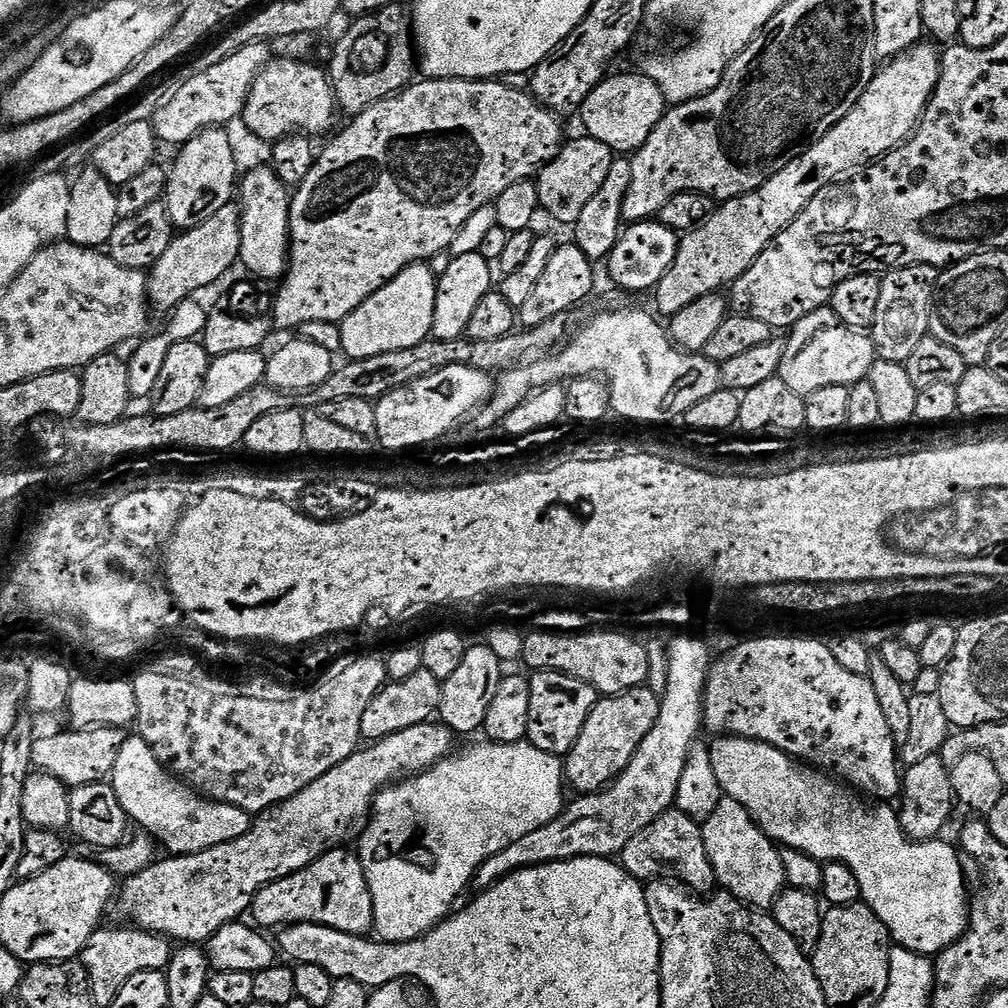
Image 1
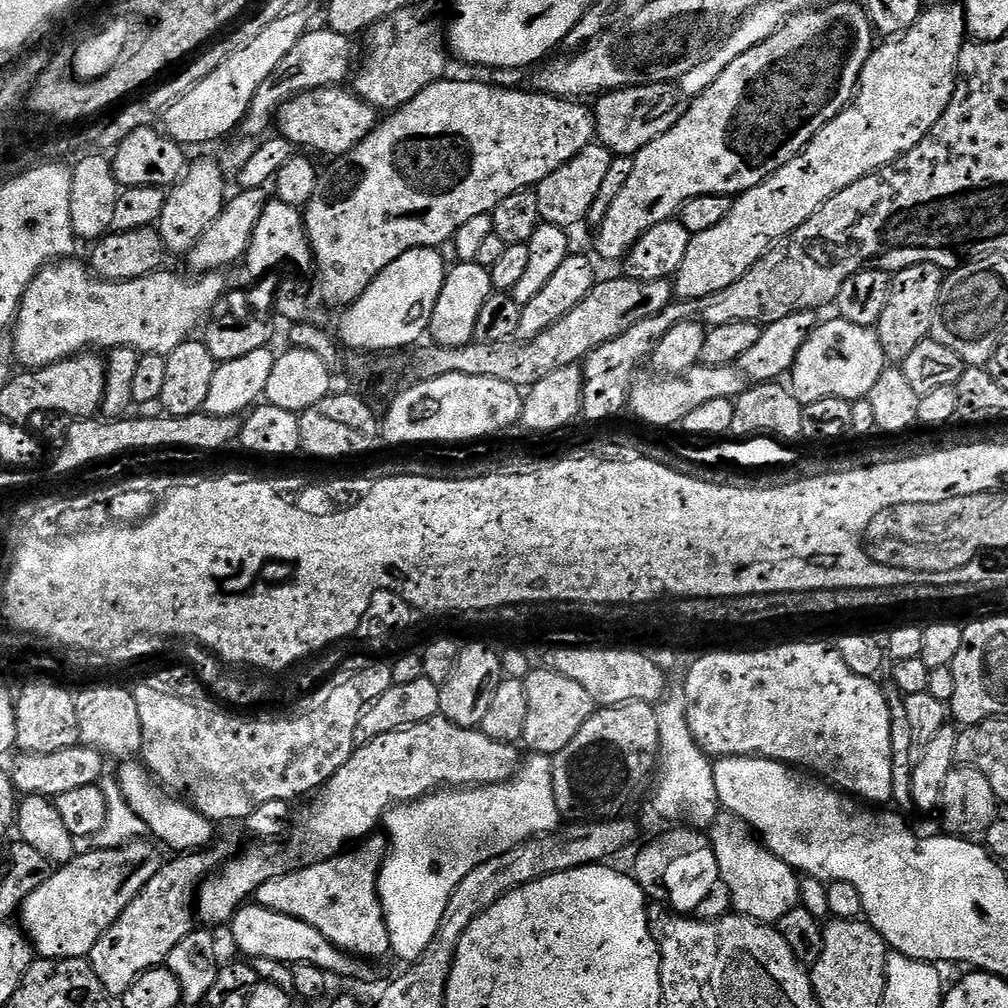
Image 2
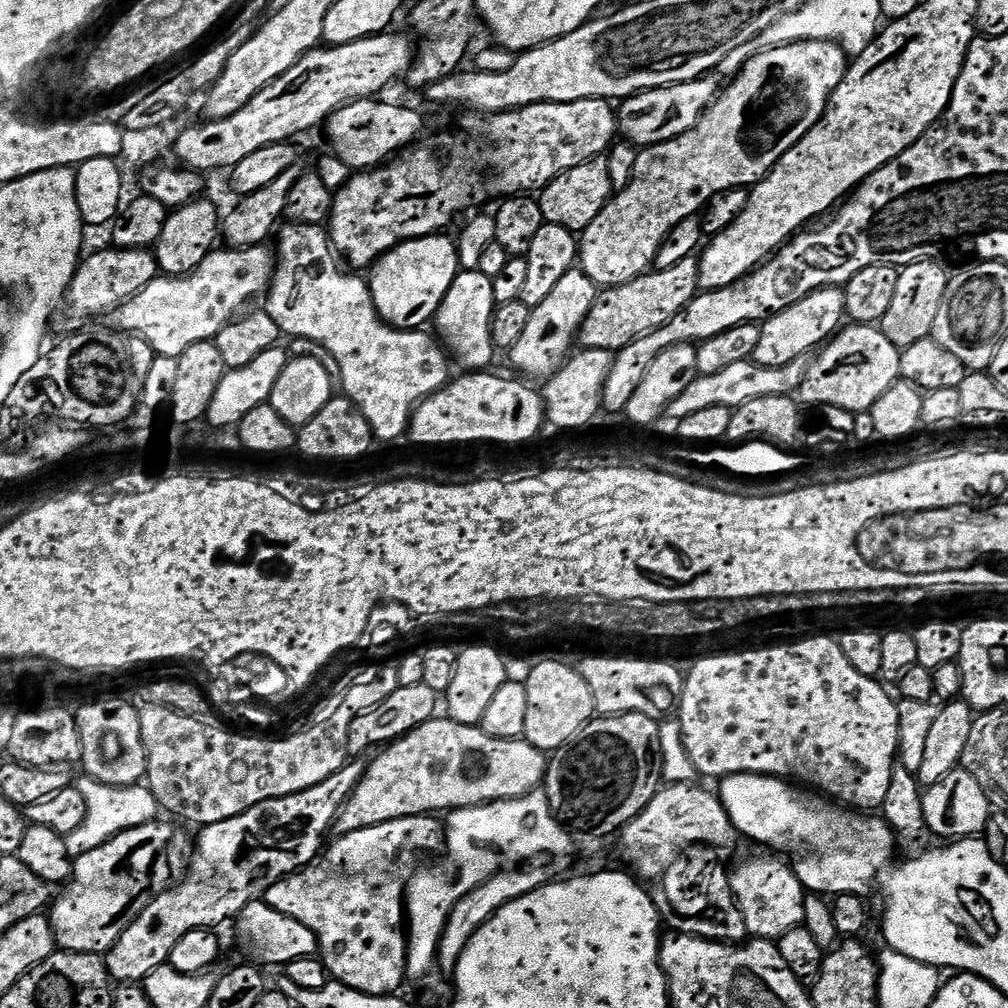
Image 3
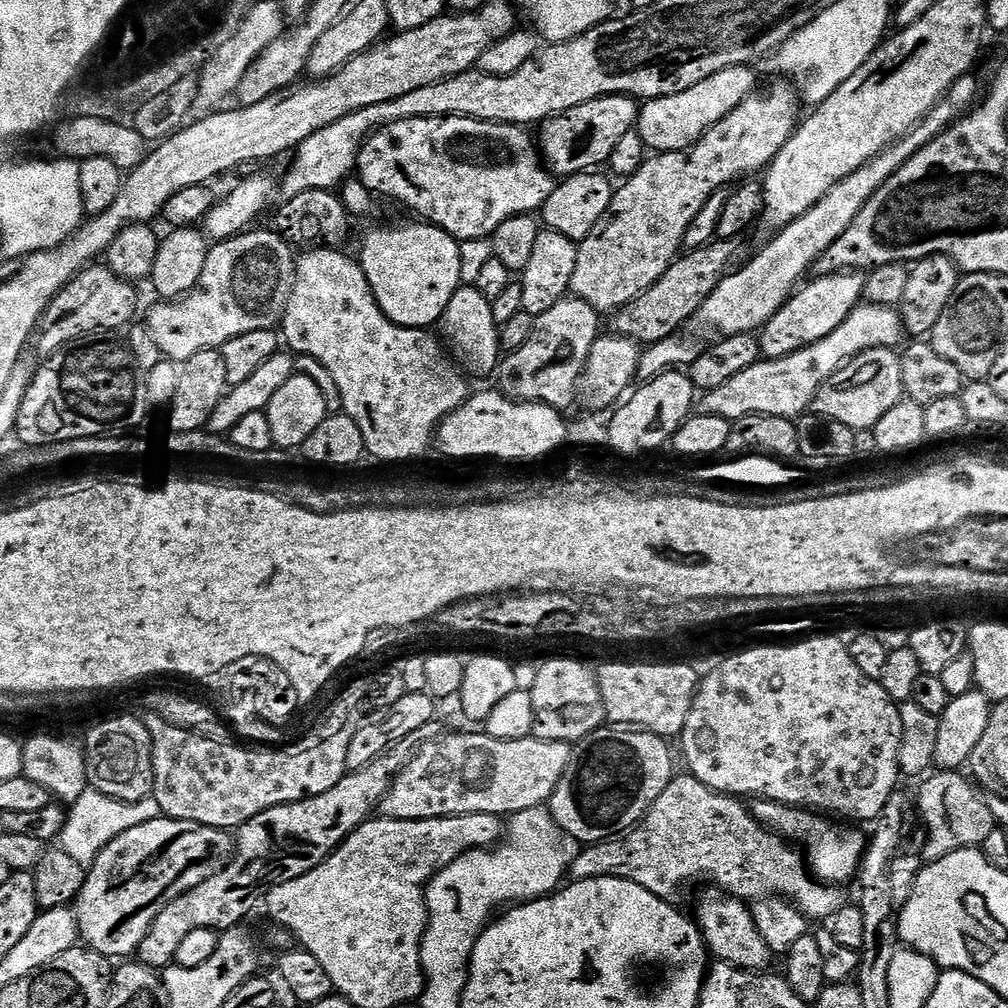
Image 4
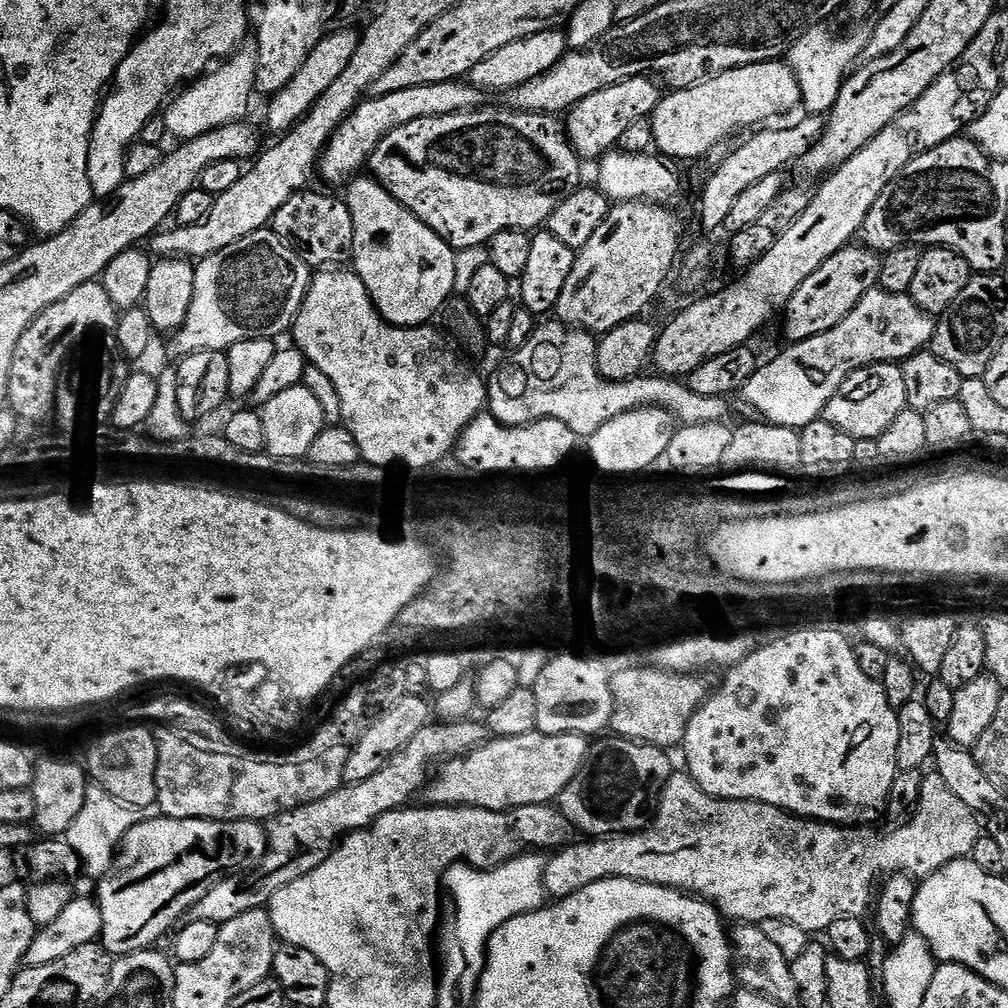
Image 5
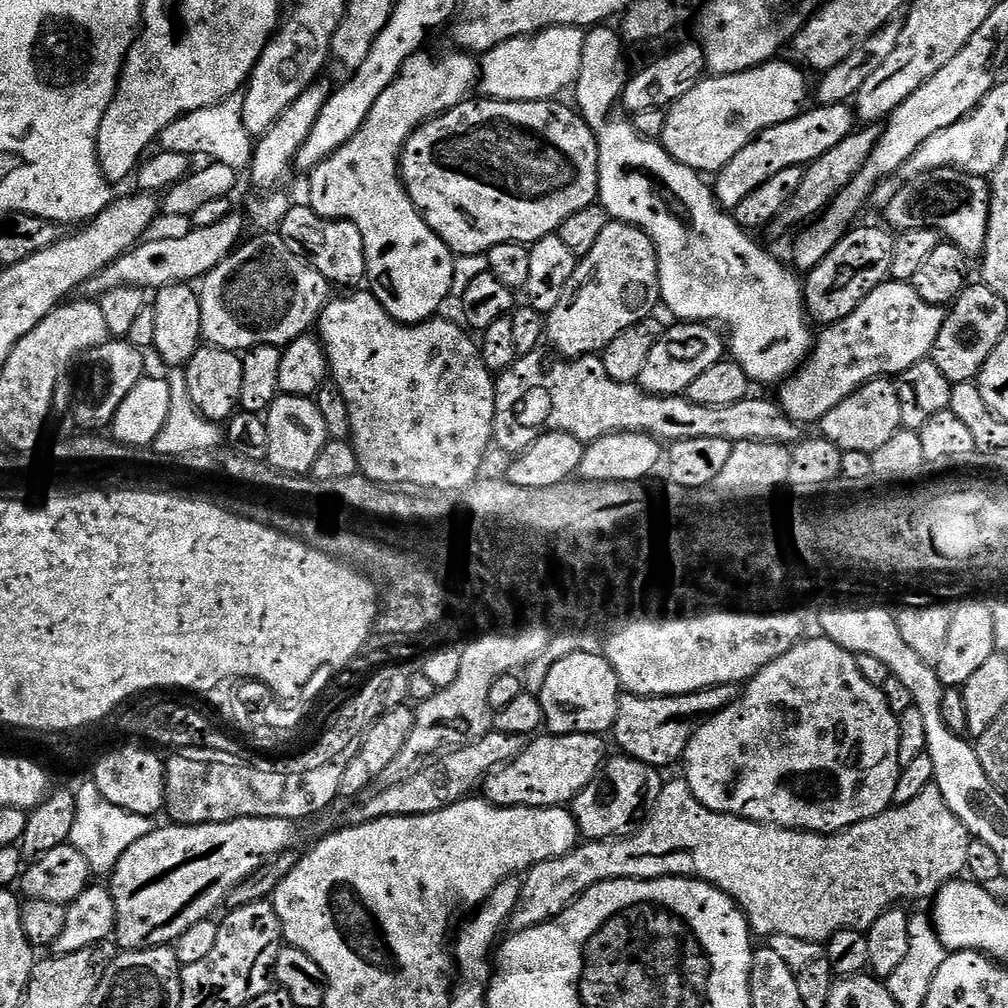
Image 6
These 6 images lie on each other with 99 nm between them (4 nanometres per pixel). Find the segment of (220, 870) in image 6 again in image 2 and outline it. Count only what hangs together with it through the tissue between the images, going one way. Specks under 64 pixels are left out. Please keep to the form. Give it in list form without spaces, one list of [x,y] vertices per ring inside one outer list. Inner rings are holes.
[[[135,839],[121,847],[104,846],[99,849],[101,852],[77,855],[41,882],[18,913],[19,927],[32,943],[37,957],[46,960],[87,957],[94,942],[114,926],[126,906],[144,889],[144,884],[166,863],[165,853],[148,841]]]

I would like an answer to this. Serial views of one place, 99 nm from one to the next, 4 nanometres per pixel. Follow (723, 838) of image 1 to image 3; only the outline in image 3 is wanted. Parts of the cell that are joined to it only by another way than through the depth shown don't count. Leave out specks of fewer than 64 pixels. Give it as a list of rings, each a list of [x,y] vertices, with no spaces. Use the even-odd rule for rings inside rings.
[[[752,856],[749,860],[742,861],[736,869],[734,867],[731,869],[728,881],[734,898],[738,902],[738,910],[742,910],[742,918],[746,918],[749,937],[778,942],[787,932],[803,925],[806,889],[794,874],[791,864],[780,858],[771,859],[767,860],[764,856]]]

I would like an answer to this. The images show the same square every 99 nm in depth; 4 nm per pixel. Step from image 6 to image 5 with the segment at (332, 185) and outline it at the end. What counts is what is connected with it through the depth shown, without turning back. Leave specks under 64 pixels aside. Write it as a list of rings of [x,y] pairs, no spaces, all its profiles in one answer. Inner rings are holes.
[[[357,178],[346,188],[346,203],[350,218],[354,218],[351,267],[362,278],[380,317],[392,327],[427,325],[431,321],[428,319],[453,295],[456,252],[375,179],[364,179]]]

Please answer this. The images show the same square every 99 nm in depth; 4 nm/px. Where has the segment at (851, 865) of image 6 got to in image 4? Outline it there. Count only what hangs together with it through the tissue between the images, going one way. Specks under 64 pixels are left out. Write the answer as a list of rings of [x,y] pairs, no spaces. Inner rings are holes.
[[[936,770],[923,781],[925,784],[920,788],[920,800],[918,796],[918,812],[920,808],[921,814],[924,815],[924,824],[929,828],[928,841],[924,844],[924,852],[922,851],[925,861],[941,860],[946,858],[946,854],[954,854],[963,848],[980,848],[998,826],[981,789],[967,775],[964,777],[964,774],[960,770]],[[680,774],[673,775],[670,786],[666,786],[666,790],[662,790],[662,794],[654,802],[654,806],[650,811],[644,815],[644,819],[627,834],[614,836],[611,840],[602,840],[599,844],[589,844],[581,847],[578,858],[574,858],[574,862],[570,869],[571,879],[573,881],[593,880],[599,876],[613,876],[614,878],[622,878],[623,880],[632,880],[638,886],[650,890],[650,894],[654,894],[658,898],[662,898],[669,902],[679,901],[680,891],[682,891],[691,880],[708,880],[704,882],[711,882],[715,887],[719,888],[721,892],[726,892],[729,896],[733,896],[734,898],[738,898],[745,902],[755,902],[766,896],[783,896],[785,900],[791,900],[798,911],[804,916],[807,916],[809,921],[812,922],[831,921],[832,916],[838,914],[838,910],[844,908],[846,903],[846,897],[844,897],[845,889],[834,884],[825,884],[817,880],[816,877],[812,875],[805,857],[801,855],[801,853],[799,856],[799,854],[795,852],[797,849],[793,847],[789,841],[785,840],[784,837],[776,835],[771,828],[761,824],[749,809],[747,812],[747,810],[740,805],[743,803],[741,803],[737,797],[726,796],[723,792],[715,792],[714,789],[706,787],[702,782],[698,782],[698,778],[694,778],[691,774],[683,775],[684,776],[680,776]]]

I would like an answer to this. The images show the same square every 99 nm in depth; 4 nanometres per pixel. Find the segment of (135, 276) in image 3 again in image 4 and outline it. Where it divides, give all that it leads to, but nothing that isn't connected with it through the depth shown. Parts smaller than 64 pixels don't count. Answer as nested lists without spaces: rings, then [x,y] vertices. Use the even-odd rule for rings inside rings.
[[[96,262],[91,266],[83,268],[80,273],[68,283],[64,289],[50,302],[50,306],[40,318],[38,332],[40,336],[40,348],[44,354],[51,354],[67,344],[70,340],[75,340],[81,334],[96,334],[99,328],[120,328],[133,323],[132,315],[136,312],[136,288],[137,285],[131,280],[123,280],[114,270],[110,270],[103,263]]]

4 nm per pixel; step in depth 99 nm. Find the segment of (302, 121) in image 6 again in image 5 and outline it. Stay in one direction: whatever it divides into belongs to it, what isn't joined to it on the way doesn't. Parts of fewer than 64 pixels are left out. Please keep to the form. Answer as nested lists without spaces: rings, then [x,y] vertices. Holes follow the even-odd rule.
[[[329,31],[314,48],[310,58],[302,64],[302,70],[294,76],[281,92],[267,101],[268,104],[268,128],[275,134],[283,134],[298,123],[305,114],[312,109],[314,102],[326,94],[327,88],[342,75],[342,70],[350,66],[350,58],[354,58],[354,50],[358,50],[360,36],[352,32]]]

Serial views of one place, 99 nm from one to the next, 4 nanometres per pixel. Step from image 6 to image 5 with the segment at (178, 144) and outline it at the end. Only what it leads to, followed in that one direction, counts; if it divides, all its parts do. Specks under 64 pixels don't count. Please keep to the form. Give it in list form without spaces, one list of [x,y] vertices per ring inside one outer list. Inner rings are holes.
[[[241,47],[219,66],[213,67],[203,78],[189,83],[183,92],[184,120],[171,121],[170,124],[171,135],[176,135],[177,141],[196,140],[199,136],[210,134],[227,124],[243,121],[247,117],[244,115],[248,112],[248,103],[256,92],[255,47]]]

